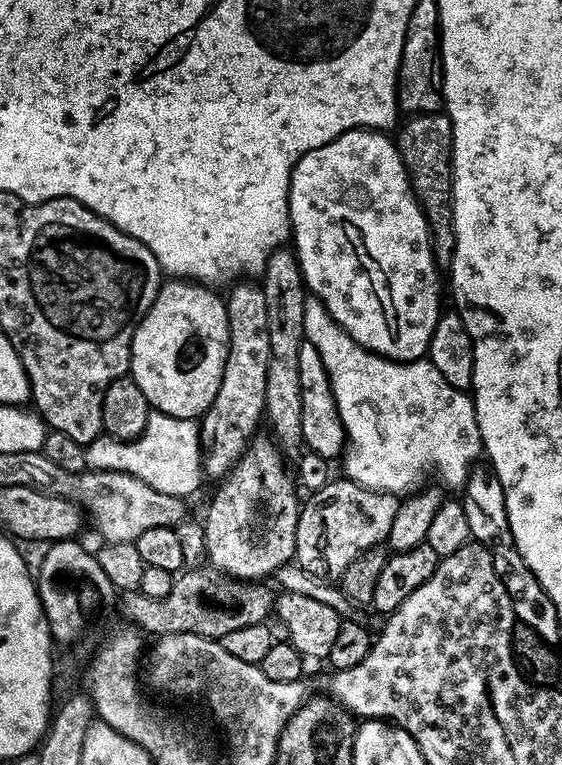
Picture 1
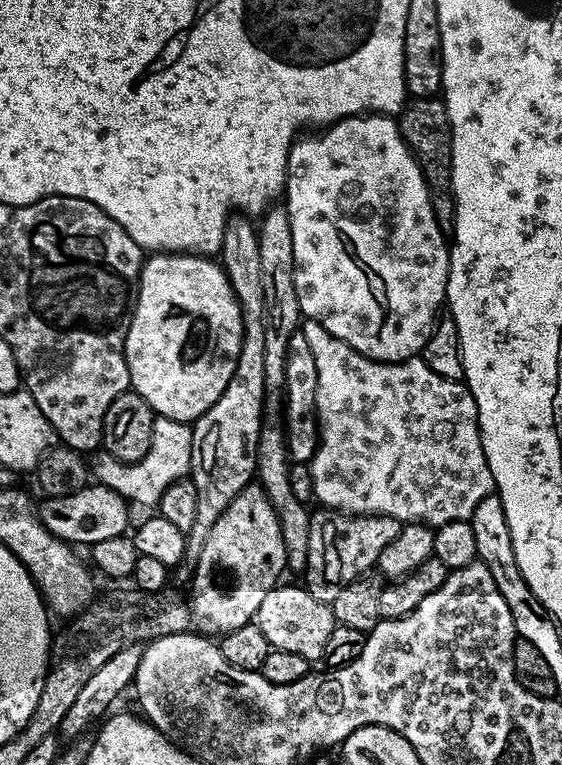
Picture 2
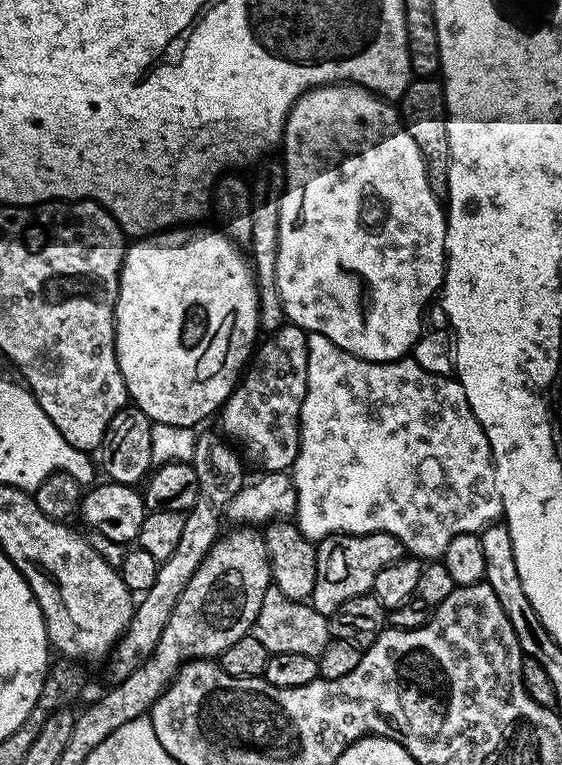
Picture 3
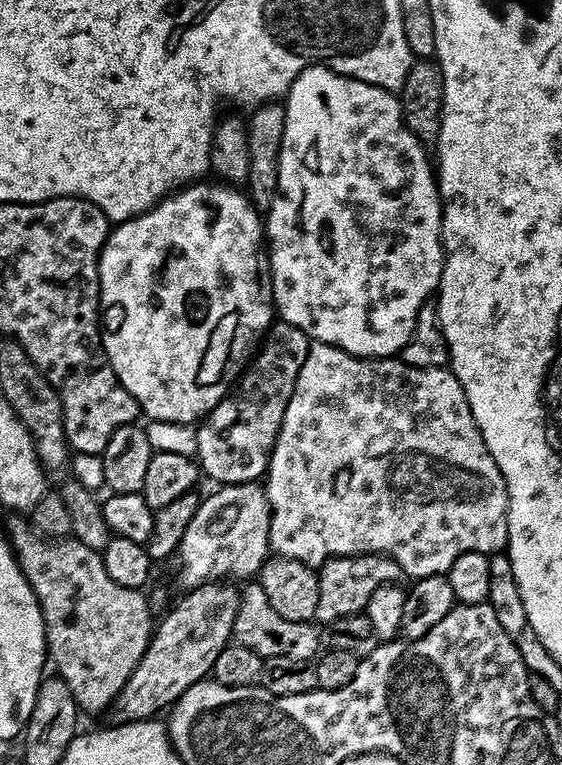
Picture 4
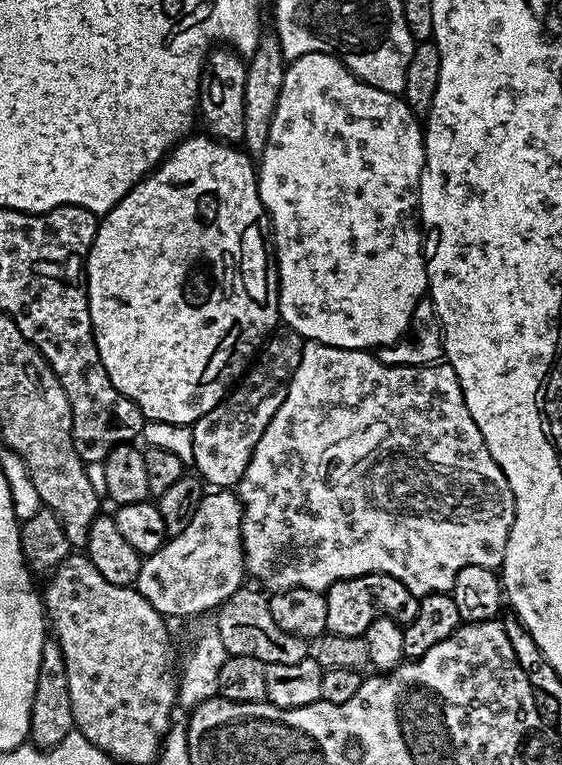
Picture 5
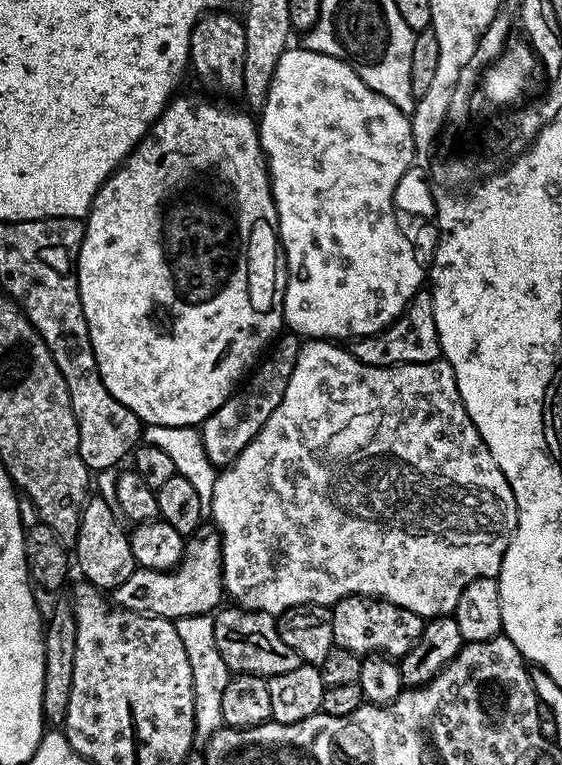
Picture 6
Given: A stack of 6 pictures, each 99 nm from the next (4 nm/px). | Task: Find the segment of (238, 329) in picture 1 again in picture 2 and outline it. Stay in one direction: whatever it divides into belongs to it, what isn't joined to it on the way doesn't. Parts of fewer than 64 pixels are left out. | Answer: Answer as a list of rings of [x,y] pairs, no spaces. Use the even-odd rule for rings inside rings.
[[[233,214],[228,217],[224,233],[222,234],[222,246],[218,253],[219,263],[228,275],[230,286],[236,295],[236,301],[242,314],[242,350],[238,354],[238,362],[234,366],[234,374],[230,382],[226,382],[226,390],[222,390],[222,398],[206,410],[191,425],[192,429],[192,470],[190,479],[194,490],[198,494],[198,507],[194,513],[194,526],[186,534],[188,538],[189,557],[199,556],[214,522],[234,502],[234,498],[244,487],[253,483],[256,476],[256,443],[260,437],[260,426],[264,415],[264,379],[266,378],[266,332],[264,330],[264,314],[266,312],[266,300],[262,298],[262,265],[258,255],[258,238],[256,237],[257,225],[248,220],[244,214]]]

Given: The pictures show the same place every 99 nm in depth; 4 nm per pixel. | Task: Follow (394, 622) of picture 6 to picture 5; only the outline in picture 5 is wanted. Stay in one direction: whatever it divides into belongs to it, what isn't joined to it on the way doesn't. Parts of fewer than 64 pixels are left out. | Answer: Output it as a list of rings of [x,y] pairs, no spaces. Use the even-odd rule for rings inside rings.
[[[362,574],[358,578],[339,580],[334,582],[334,586],[328,588],[324,597],[328,631],[347,636],[363,636],[365,630],[379,616],[388,616],[397,624],[406,625],[414,618],[414,614],[418,614],[420,605],[418,597],[413,592],[406,590],[402,582],[386,574]]]

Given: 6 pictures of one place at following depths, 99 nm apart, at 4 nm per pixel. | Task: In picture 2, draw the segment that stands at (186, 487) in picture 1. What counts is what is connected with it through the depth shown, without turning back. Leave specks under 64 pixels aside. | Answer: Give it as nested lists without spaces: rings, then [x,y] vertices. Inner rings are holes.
[[[157,418],[154,422],[154,438],[146,458],[133,464],[115,460],[109,452],[97,451],[90,460],[90,476],[93,481],[119,493],[125,500],[136,504],[159,505],[162,494],[174,482],[185,479],[192,470],[192,429],[176,420]]]

